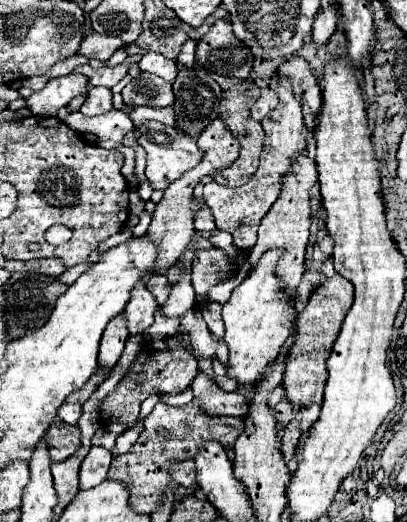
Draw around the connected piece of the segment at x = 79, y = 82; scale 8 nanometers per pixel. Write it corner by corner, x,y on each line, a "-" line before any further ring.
67,74
53,78
47,82
45,88
33,92
27,98
27,108
35,116
55,116
55,112
63,106
67,106
77,94
81,94
87,86
87,78
83,74

